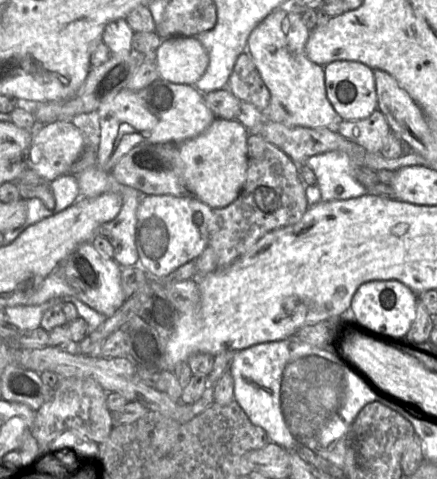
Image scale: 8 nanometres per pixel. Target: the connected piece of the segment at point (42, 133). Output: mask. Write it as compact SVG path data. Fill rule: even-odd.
M71 121L39 125L33 132L27 168L51 182L67 174L84 149L84 136Z

